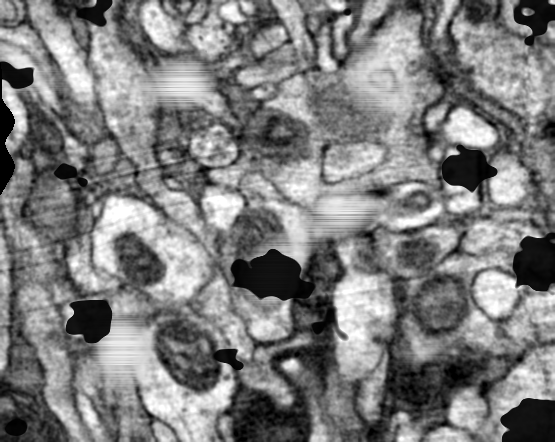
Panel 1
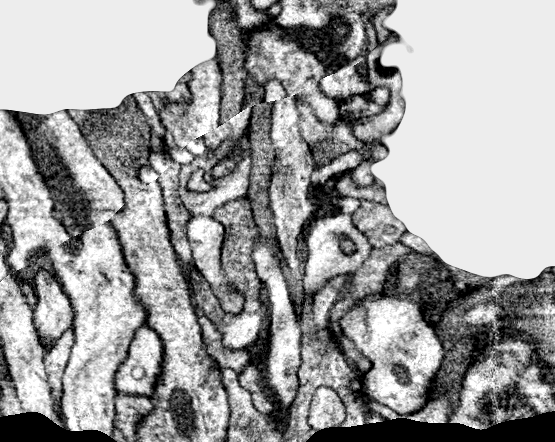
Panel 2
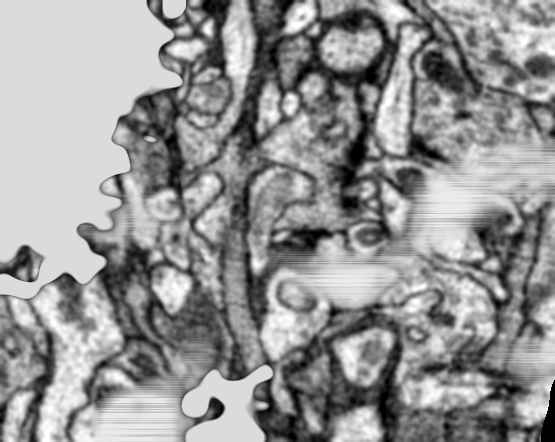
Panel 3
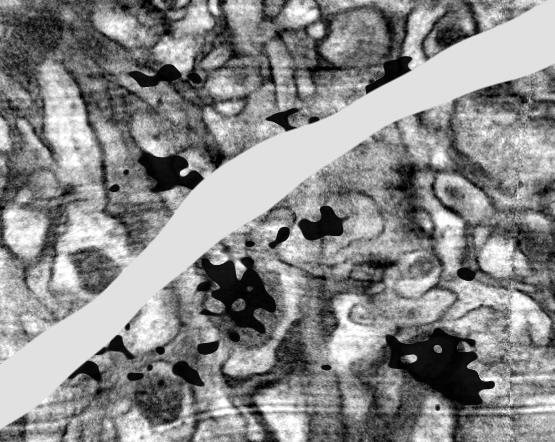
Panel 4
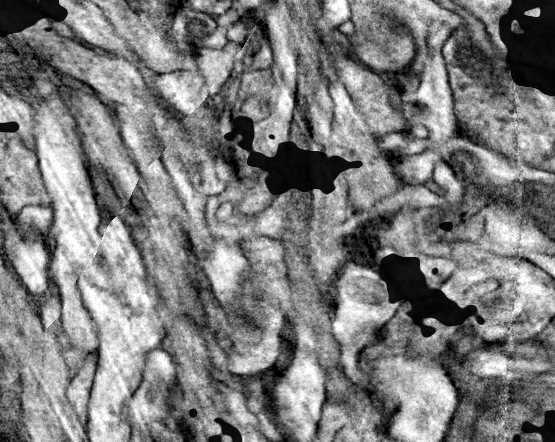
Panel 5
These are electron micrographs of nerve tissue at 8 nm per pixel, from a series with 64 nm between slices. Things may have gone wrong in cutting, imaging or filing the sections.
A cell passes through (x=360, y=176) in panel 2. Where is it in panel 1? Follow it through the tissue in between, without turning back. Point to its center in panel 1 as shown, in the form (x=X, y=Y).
(x=415, y=254)

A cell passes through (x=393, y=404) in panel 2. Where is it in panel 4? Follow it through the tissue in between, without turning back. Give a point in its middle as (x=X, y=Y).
(x=432, y=441)

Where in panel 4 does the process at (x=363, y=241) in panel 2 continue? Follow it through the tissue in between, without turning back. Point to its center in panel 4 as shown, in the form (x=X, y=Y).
(x=353, y=342)

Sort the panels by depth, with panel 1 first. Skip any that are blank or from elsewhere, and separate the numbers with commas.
1, 4, 3, 5, 2

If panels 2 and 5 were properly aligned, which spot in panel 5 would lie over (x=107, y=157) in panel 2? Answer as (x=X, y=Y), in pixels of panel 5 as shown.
(x=174, y=163)

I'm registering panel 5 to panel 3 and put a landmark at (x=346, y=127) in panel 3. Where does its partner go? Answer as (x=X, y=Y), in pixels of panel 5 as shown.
(x=393, y=110)

